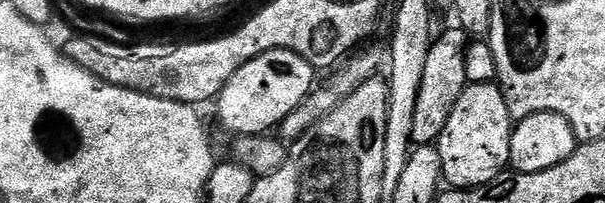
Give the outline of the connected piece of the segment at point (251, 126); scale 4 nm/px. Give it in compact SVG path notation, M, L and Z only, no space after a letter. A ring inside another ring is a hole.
M272 50L255 56L221 89L215 99L217 118L235 136L265 136L276 131L313 89L315 71L303 56L290 50Z

